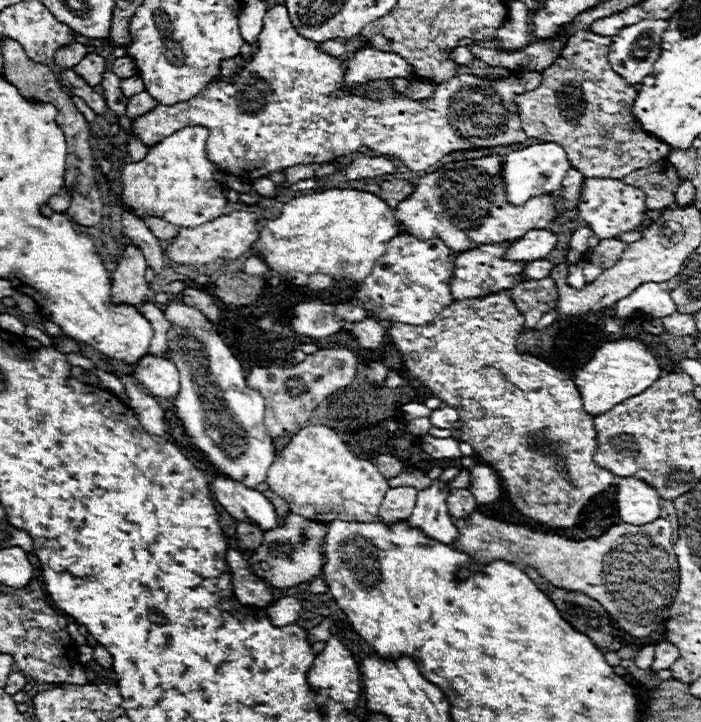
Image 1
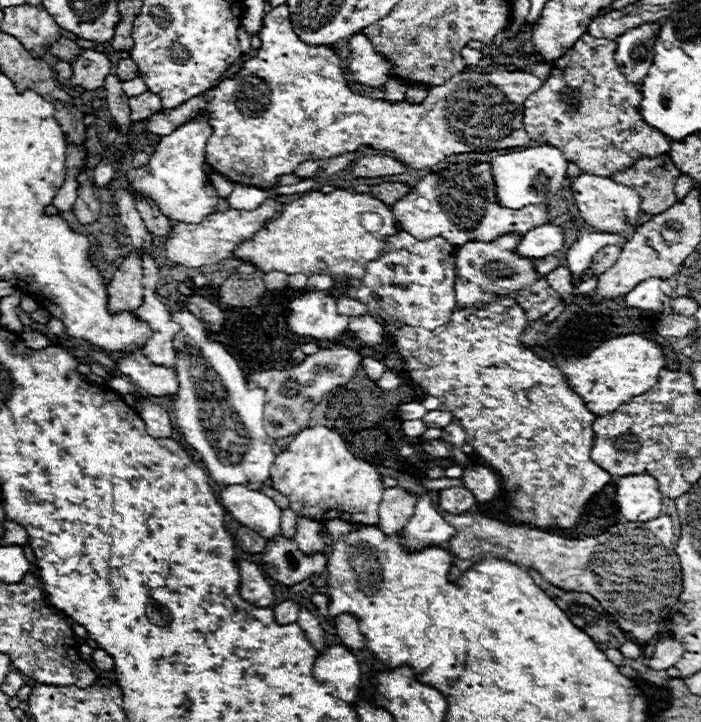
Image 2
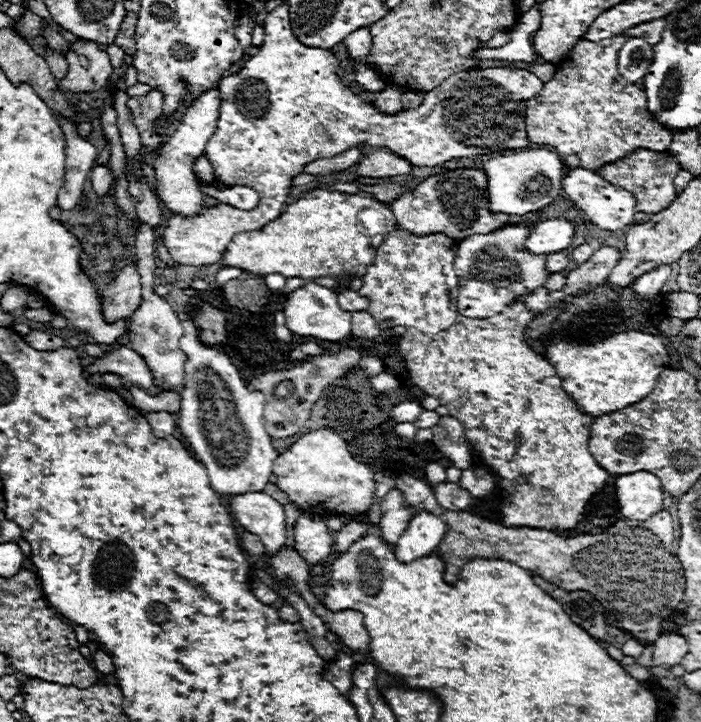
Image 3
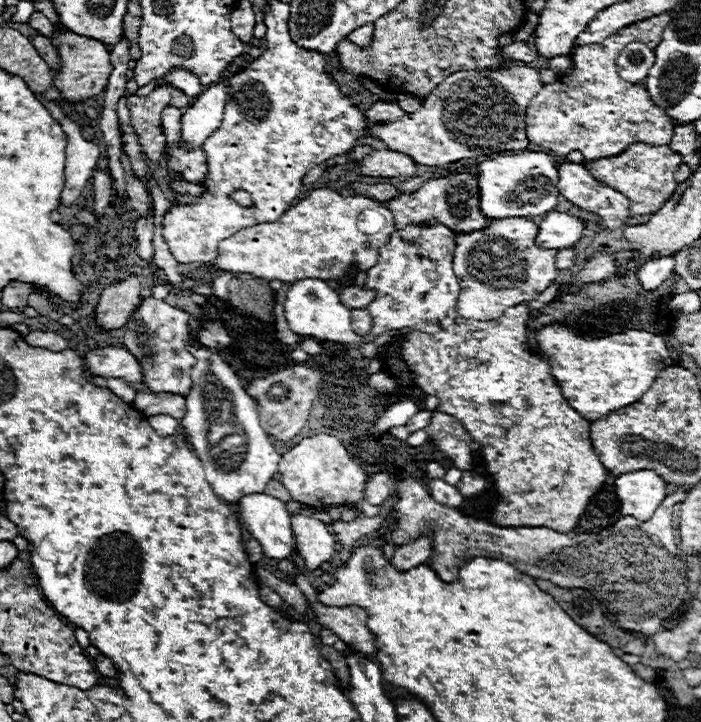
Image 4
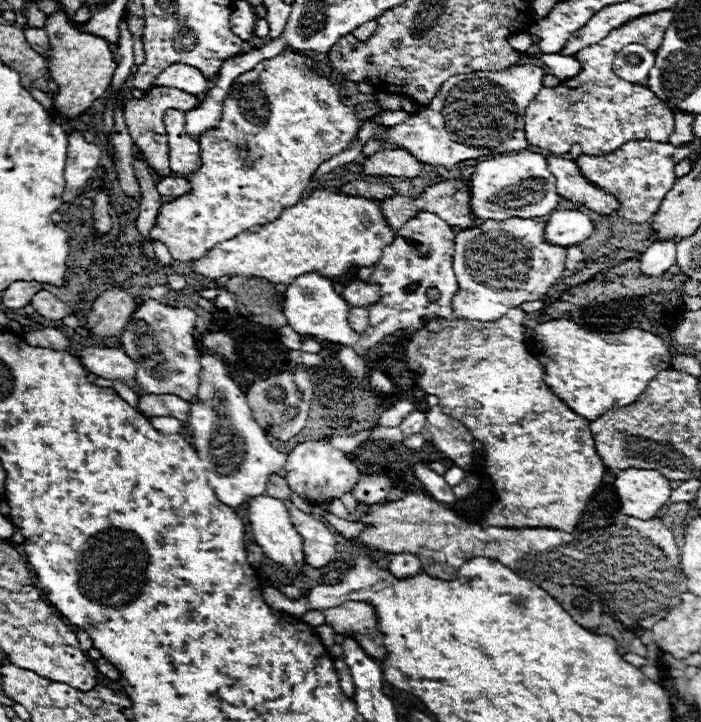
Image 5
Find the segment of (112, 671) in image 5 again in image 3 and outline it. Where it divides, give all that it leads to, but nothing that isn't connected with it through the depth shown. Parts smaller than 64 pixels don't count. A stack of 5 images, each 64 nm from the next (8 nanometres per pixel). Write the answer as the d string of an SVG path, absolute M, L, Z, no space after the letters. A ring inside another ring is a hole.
M98 650L94 654L94 668L102 674L112 674L114 672L114 664L112 664L112 658L108 654L104 654L102 650Z

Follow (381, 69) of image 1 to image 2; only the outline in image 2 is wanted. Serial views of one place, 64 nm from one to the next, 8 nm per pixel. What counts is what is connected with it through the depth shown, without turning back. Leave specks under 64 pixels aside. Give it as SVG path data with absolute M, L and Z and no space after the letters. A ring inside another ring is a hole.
M358 32L348 40L350 48L350 78L358 84L378 88L390 78L392 64L388 64L380 54L374 52L366 34Z

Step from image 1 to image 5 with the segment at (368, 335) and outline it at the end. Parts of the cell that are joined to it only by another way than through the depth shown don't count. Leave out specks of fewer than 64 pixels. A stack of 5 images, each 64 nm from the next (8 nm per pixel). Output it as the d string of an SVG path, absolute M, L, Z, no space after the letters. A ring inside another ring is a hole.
M350 306L350 310L348 310L348 322L350 322L350 326L354 326L354 330L358 330L362 334L368 328L368 310L366 308L354 308L354 306Z

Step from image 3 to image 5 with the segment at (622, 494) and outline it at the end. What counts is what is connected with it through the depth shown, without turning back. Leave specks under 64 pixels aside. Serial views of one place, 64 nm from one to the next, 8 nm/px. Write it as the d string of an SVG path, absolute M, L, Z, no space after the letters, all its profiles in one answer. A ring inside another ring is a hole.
M628 468L616 476L616 492L620 498L620 512L640 520L650 520L670 500L670 480L658 470Z

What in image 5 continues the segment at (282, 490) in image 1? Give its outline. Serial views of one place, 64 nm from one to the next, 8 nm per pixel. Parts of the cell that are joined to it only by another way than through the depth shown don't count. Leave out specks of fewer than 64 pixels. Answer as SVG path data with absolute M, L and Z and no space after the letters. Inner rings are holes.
M318 440L318 442L304 442L298 444L290 454L288 460L284 464L286 470L286 482L288 486L302 494L302 498L306 498L308 502L328 502L338 498L344 492L350 492L352 486L356 484L356 480L360 478L360 470L344 456L344 452L332 448L328 444L328 440Z

